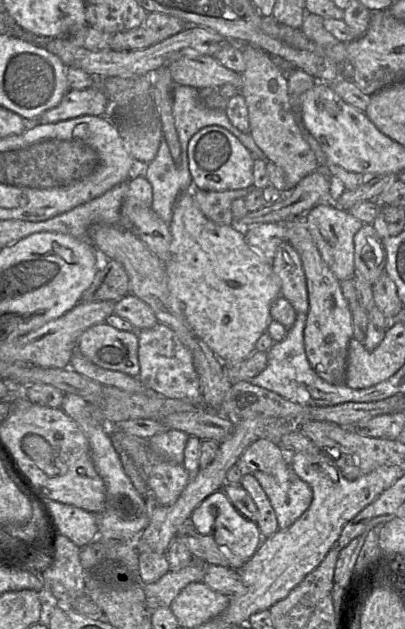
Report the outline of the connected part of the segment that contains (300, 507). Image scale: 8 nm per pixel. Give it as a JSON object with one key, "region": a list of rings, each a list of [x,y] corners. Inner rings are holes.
{"region":[[[289,466],[282,475],[254,471],[252,475],[266,493],[275,512],[278,529],[292,525],[310,506],[313,498],[311,487]]]}

